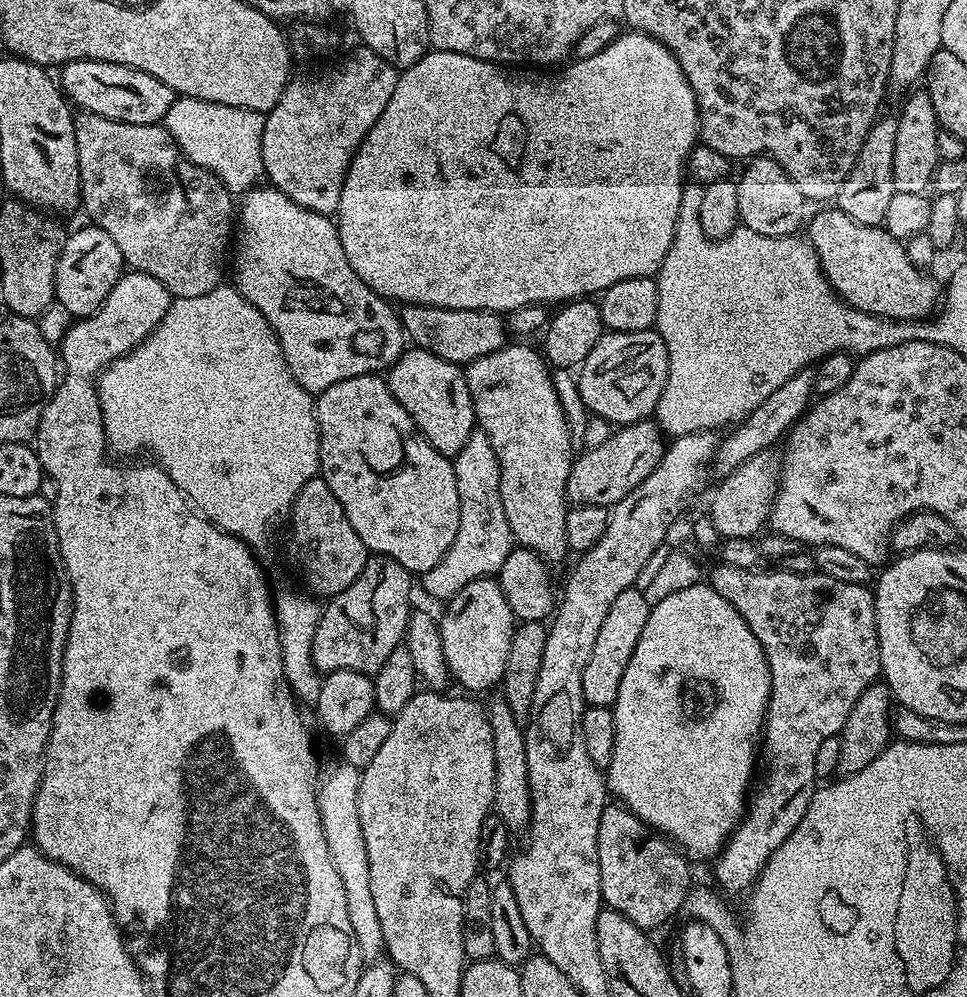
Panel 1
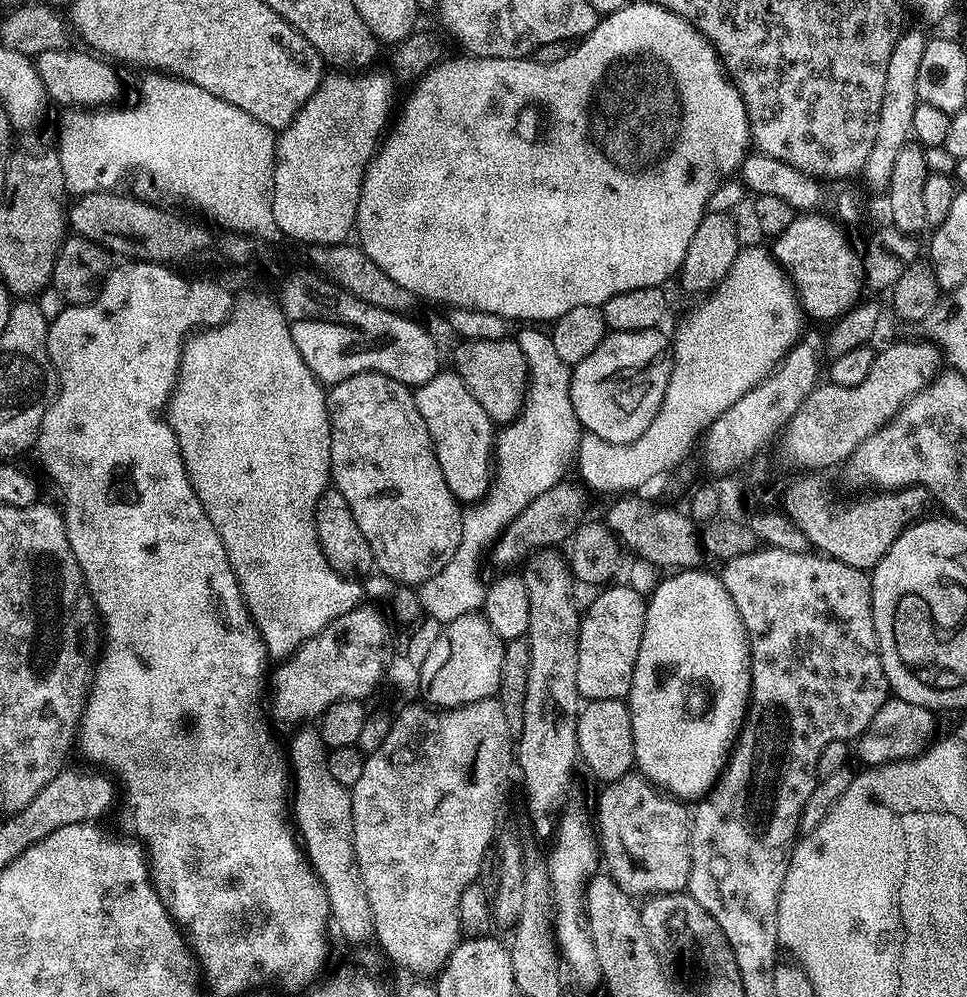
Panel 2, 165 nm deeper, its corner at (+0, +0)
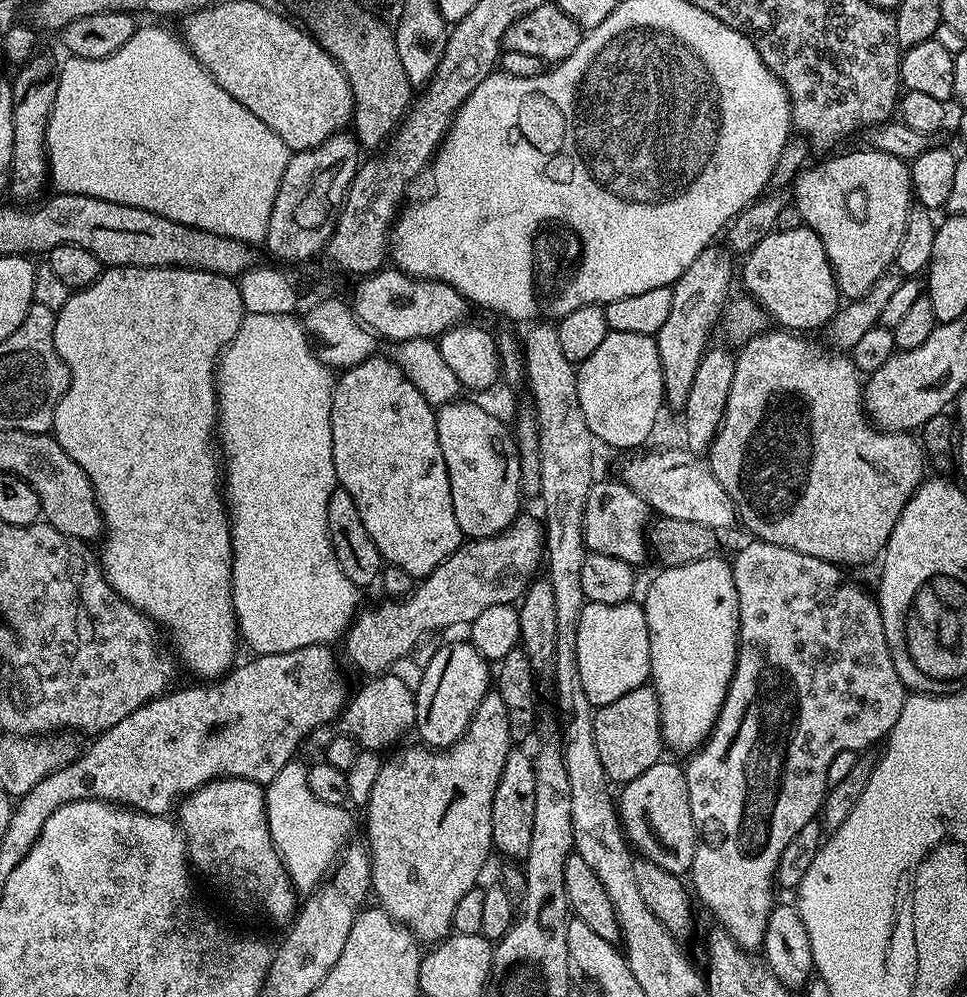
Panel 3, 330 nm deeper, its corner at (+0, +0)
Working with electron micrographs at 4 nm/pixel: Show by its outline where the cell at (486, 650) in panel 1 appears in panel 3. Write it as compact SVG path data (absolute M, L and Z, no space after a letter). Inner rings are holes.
M470 642L464 644L452 644L449 648L437 647L436 653L428 663L423 665L424 677L420 685L415 685L417 716L415 731L420 731L420 736L425 745L433 750L448 750L464 737L464 731L468 729L468 723L478 710L484 695L490 691L490 664L484 659L484 655Z

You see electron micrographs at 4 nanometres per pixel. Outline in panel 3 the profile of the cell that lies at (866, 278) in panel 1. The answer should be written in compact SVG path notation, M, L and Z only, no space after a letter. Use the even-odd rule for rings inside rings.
M807 226L794 230L774 230L758 246L743 257L744 288L764 310L769 317L777 320L779 327L784 330L804 330L800 328L820 328L831 321L842 304L840 290L836 286L836 274L822 246L822 238L814 234Z

